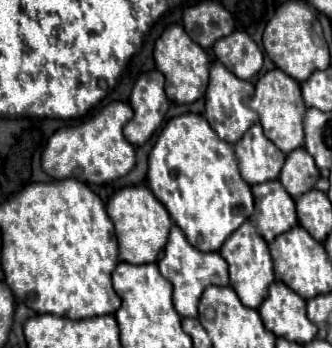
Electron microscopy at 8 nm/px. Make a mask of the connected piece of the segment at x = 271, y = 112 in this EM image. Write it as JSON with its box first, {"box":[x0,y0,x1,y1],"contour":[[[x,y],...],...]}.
{"box":[254,69,306,153],"contour":[[[280,69],[268,71],[256,83],[254,101],[256,101],[254,107],[260,115],[260,123],[264,127],[264,133],[268,135],[268,139],[272,139],[272,143],[276,143],[276,147],[280,147],[284,153],[288,153],[288,151],[294,151],[296,147],[304,145],[302,121],[304,121],[306,105],[300,95],[300,83],[296,79],[292,79],[290,75],[286,75]]]}

